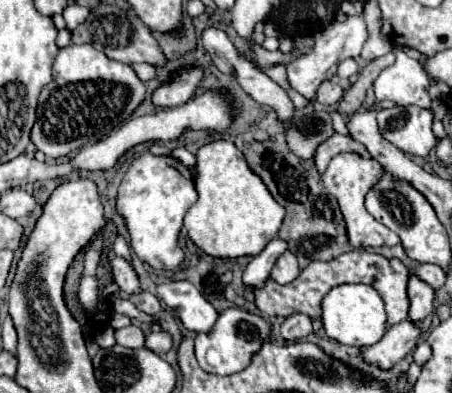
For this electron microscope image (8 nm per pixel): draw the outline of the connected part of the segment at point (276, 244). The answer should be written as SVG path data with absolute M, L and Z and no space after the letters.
M272 239L244 269L242 273L242 281L244 287L256 291L260 287L264 287L264 283L270 277L270 271L278 259L278 255L282 255L288 249L288 243L282 239Z

